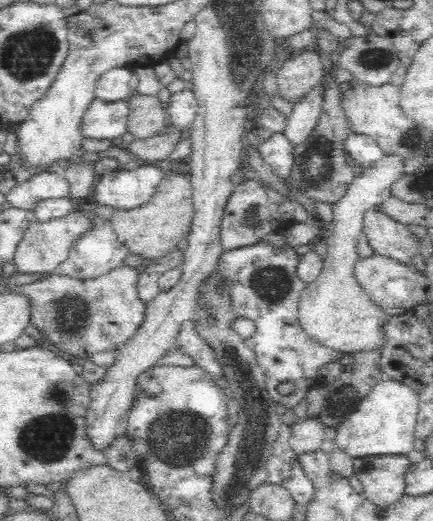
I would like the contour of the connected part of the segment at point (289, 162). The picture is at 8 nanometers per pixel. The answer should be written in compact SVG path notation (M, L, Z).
M276 132L271 138L261 142L260 153L268 168L274 176L284 180L292 176L295 165L295 147L284 135L284 132Z

